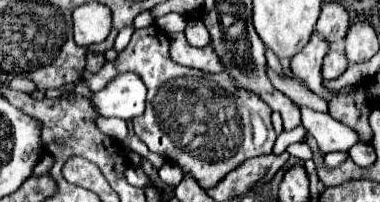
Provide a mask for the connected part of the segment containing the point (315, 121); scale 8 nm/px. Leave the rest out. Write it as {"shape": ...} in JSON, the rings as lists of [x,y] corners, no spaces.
{"shape":[[[299,106],[303,128],[317,140],[323,152],[347,152],[359,138],[345,124],[337,122],[329,113],[315,112],[307,106]]]}

